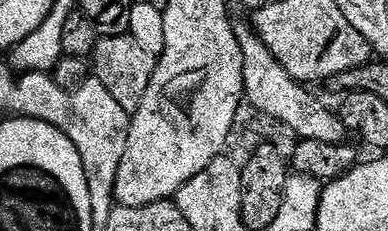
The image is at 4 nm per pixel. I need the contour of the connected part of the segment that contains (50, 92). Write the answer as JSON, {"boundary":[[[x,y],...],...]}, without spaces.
{"boundary":[[[26,72],[20,76],[21,109],[23,117],[34,117],[59,127],[79,151],[83,159],[83,171],[91,191],[91,203],[95,207],[114,204],[115,175],[119,175],[119,163],[123,163],[123,151],[127,151],[127,135],[131,114],[123,111],[111,97],[111,91],[103,87],[95,75],[85,81],[74,93],[68,93],[48,72]]]}

